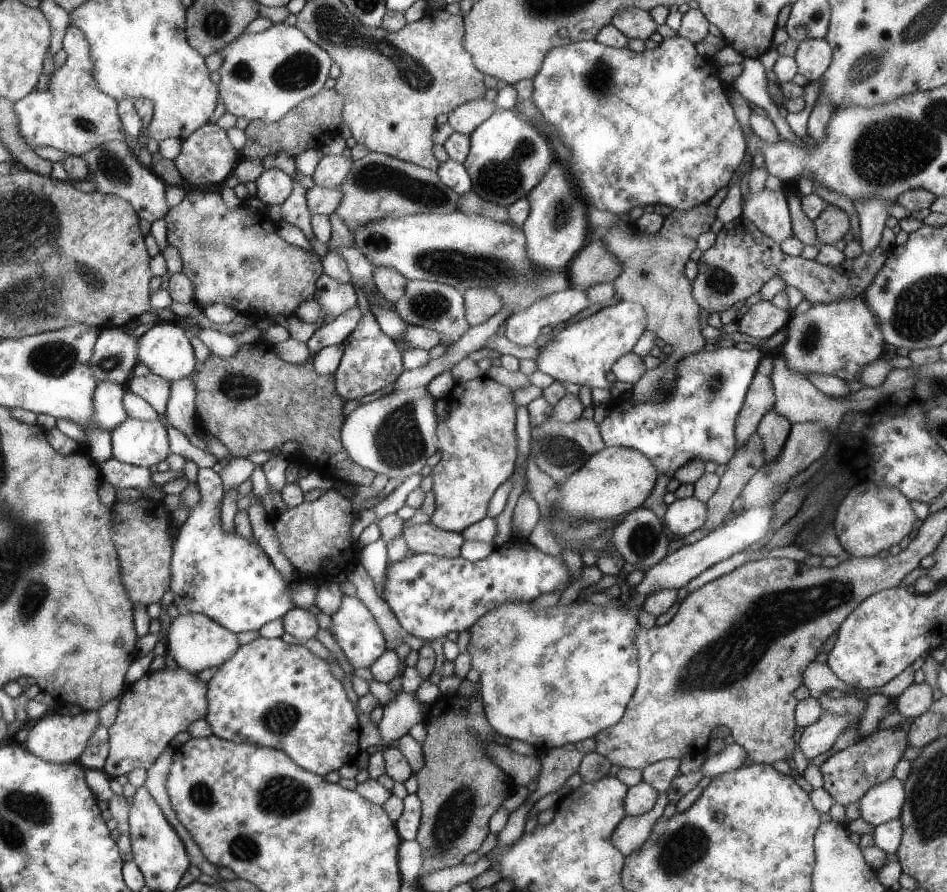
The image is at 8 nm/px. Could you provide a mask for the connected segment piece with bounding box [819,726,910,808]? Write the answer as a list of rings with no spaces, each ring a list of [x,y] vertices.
[[[894,726],[886,730],[875,731],[822,763],[819,768],[822,772],[823,788],[832,796],[835,804],[846,808],[858,802],[870,788],[894,777],[895,766],[902,760],[908,747],[910,744],[908,744],[907,727]]]

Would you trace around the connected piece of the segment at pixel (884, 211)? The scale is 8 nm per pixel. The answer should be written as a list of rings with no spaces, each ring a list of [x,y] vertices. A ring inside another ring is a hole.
[[[880,198],[854,202],[854,208],[856,208],[860,219],[860,242],[863,252],[874,252],[879,247],[888,218],[888,208],[892,204],[895,202],[886,202]]]

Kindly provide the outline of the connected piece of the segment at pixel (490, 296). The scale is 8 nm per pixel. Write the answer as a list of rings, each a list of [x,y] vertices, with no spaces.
[[[470,288],[466,291],[465,313],[468,314],[469,326],[477,326],[485,323],[503,308],[504,300],[500,292],[494,292],[490,288]]]

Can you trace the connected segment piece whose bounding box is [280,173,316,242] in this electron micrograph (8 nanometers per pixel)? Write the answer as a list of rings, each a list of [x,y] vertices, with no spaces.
[[[296,173],[293,176],[293,190],[287,200],[282,204],[281,207],[281,221],[285,221],[293,224],[294,226],[301,229],[306,238],[311,242],[312,240],[316,240],[316,230],[315,230],[315,219],[313,215],[308,210],[307,202],[306,202],[306,192],[308,188],[302,187],[300,182],[296,182],[296,177],[300,173]]]

